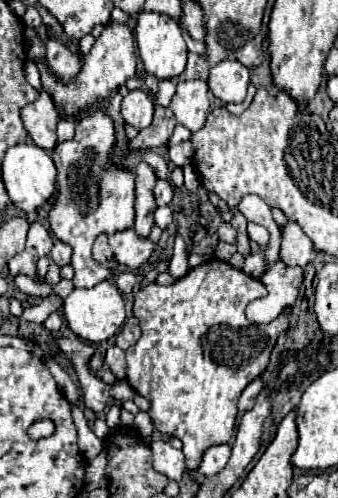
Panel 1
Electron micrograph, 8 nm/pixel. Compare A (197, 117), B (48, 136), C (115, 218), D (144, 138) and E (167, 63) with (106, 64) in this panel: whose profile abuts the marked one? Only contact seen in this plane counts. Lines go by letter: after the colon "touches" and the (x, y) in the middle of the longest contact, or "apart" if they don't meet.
A: apart
B: touches (49, 95)
C: touches (91, 106)
D: apart
E: touches (134, 40)

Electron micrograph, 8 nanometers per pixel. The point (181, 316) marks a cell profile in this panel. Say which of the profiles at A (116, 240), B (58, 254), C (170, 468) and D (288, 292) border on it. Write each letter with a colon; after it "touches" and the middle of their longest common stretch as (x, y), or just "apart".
A: apart
B: apart
C: touches (184, 459)
D: touches (256, 299)

